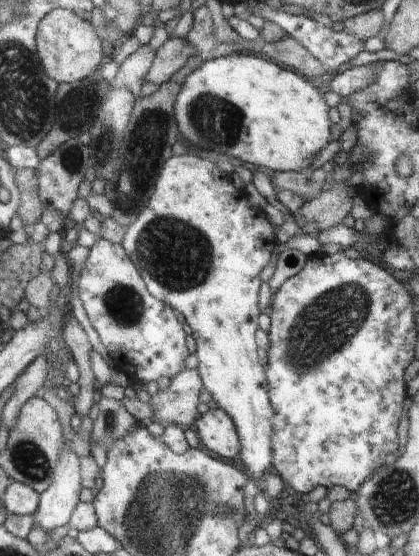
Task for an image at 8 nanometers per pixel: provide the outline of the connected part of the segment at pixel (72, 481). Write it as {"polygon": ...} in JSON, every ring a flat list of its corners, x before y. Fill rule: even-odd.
{"polygon":[[63,436,52,483,40,494,40,507,34,515,34,526,38,524,50,533,56,527,68,524,82,488,78,454]]}

